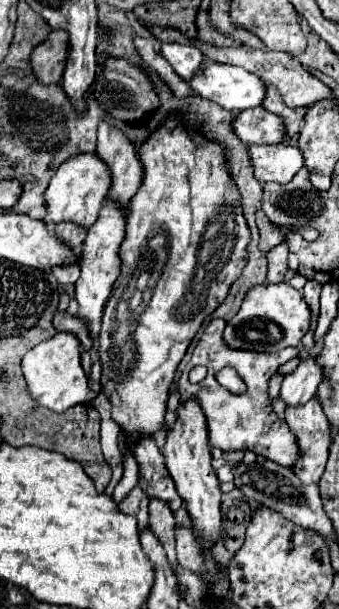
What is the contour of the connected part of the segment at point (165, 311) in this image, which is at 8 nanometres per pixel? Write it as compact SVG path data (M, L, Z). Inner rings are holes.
M179 119L167 121L151 139L147 139L139 147L139 157L141 157L143 167L139 163L135 145L129 143L127 137L123 137L123 133L117 131L115 127L111 127L107 123L101 123L99 125L99 139L97 139L97 157L107 165L109 173L111 173L111 189L109 189L109 195L107 197L113 203L117 203L125 215L129 213L129 217L127 217L127 235L125 235L125 239L121 243L121 247L119 247L121 275L119 275L119 279L113 285L111 297L109 297L109 301L105 305L105 313L103 313L103 329L101 329L101 337L99 337L99 361L101 361L101 367L103 367L103 373L101 373L101 389L103 389L103 393L107 395L109 403L111 403L111 415L113 415L115 423L121 427L121 431L125 435L125 451L127 453L133 453L133 449L139 443L139 439L151 437L155 431L165 429L163 417L165 417L165 407L167 407L167 395L169 395L169 385L171 385L171 381L175 377L177 365L183 359L183 355L185 355L191 339L199 331L203 319L207 315L211 315L225 301L225 297L227 297L233 281L241 275L241 271L243 271L243 267L247 263L247 251L245 251L245 247L247 247L247 241L251 241L251 239L249 239L249 229L247 229L247 223L245 223L245 217L243 217L243 211L241 211L239 191L235 191L235 181L231 181L229 179L229 173L227 173L227 165L225 165L225 157L223 157L223 145L213 143L213 141L207 141L201 135L195 135L185 125L181 125ZM127 333L137 333L137 353L135 353L135 345L133 345L131 337L127 337Z

